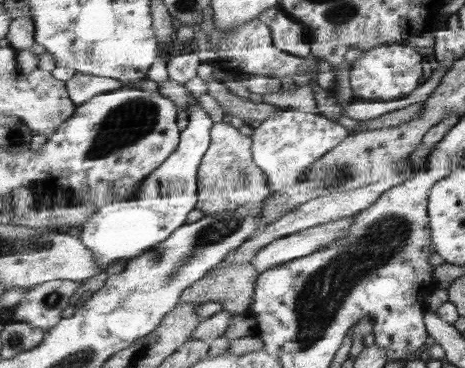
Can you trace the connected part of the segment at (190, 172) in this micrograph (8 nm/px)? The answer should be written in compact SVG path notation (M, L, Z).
M192 93L192 100L188 106L188 125L181 132L181 144L177 152L158 167L148 178L144 179L138 195L132 200L104 202L96 207L96 213L86 219L82 226L81 239L84 244L93 249L102 270L110 264L125 260L128 264L133 258L148 252L150 248L163 244L176 232L180 226L186 224L188 214L197 208L198 172L199 166L211 146L211 132L214 126L208 112L202 108L198 96Z

